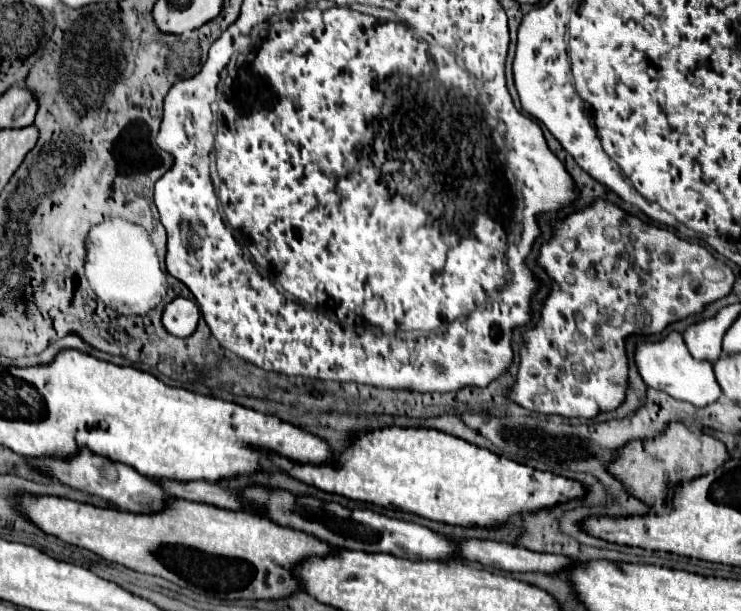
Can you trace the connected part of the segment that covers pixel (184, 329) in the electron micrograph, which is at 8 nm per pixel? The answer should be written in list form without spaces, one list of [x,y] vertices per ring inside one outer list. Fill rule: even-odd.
[[[175,298],[163,312],[165,328],[179,338],[187,338],[195,332],[199,322],[199,308],[187,298]]]

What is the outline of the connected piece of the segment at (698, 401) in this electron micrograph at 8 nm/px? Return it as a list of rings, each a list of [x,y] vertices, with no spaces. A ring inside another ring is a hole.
[[[671,332],[661,342],[641,342],[635,352],[635,362],[649,388],[667,392],[669,396],[673,396],[677,400],[685,400],[685,402],[691,402],[693,406],[703,408],[707,404],[717,402],[721,396],[719,384],[715,382],[715,376],[713,376],[713,364],[695,362],[695,358],[691,358],[689,350],[685,348],[683,336],[677,332]]]

